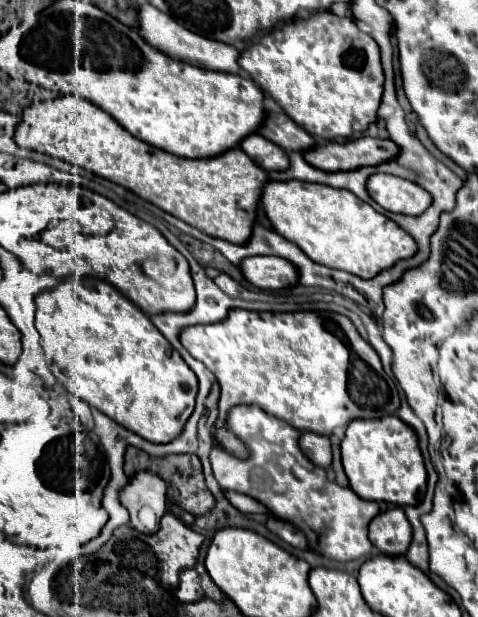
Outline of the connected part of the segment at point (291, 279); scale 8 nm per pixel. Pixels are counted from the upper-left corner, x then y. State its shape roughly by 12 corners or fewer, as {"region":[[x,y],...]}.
{"region":[[279,256],[241,262],[245,280],[261,290],[297,284],[297,268]]}

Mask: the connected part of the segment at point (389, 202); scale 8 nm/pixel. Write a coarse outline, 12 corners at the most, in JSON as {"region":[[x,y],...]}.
{"region":[[373,174],[369,196],[387,212],[419,216],[433,198],[419,184]]}

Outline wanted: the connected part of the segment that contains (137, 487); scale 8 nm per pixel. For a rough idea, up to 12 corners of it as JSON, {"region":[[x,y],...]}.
{"region":[[137,472],[119,496],[129,526],[157,532],[167,508],[159,476]]}

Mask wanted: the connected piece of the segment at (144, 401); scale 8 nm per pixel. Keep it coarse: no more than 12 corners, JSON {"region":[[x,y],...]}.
{"region":[[99,278],[39,294],[57,382],[153,444],[197,378]]}

